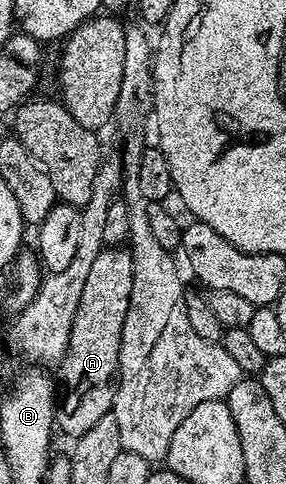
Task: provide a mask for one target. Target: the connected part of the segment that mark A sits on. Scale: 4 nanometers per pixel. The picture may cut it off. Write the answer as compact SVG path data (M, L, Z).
M124 246L106 247L95 257L91 265L87 282L83 285L83 294L79 297L79 309L75 309L75 321L71 325L71 337L65 350L64 359L60 360L61 383L65 386L65 396L60 396L59 406L55 411L55 427L58 432L70 435L76 441L81 435L94 428L103 415L112 412L113 396L117 393L119 364L121 361L121 338L123 321L127 321L127 305L131 301L131 277L135 269L131 253Z

